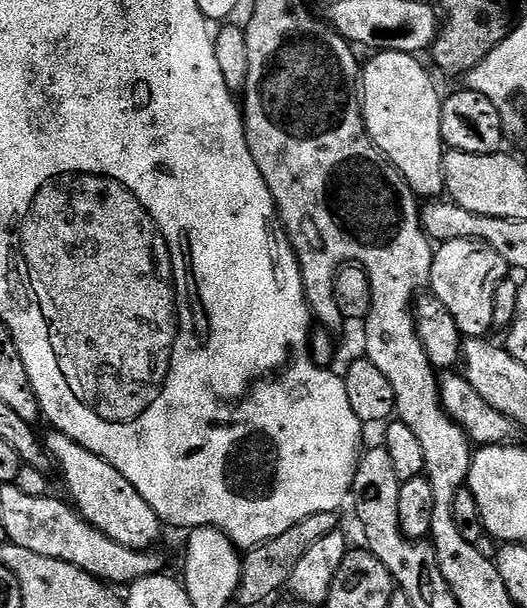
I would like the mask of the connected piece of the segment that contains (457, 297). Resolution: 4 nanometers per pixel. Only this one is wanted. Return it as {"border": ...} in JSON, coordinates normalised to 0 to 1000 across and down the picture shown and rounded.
{"border":[[[867,393],[837,401],[824,414],[820,449],[812,467],[814,477],[835,495],[843,495],[843,508],[865,521],[865,535],[884,558],[911,558],[928,553],[937,538],[934,528],[934,502],[941,502],[941,475],[964,456],[964,441],[956,423],[934,410],[934,403],[915,400],[909,393]]]}

